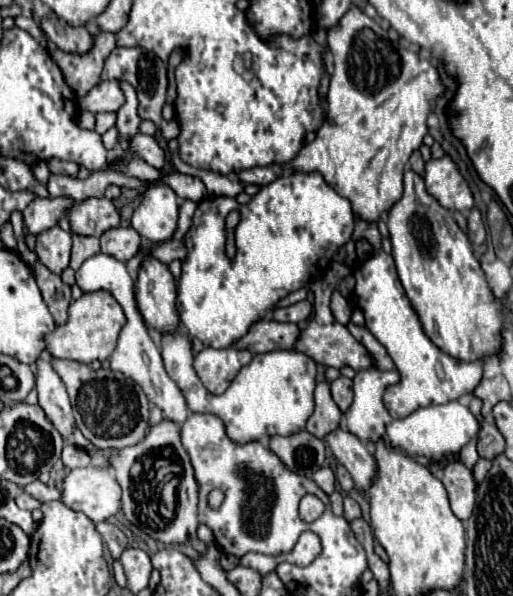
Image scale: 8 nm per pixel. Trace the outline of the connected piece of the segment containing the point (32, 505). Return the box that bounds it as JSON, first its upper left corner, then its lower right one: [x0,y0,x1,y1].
[17,493,43,511]

